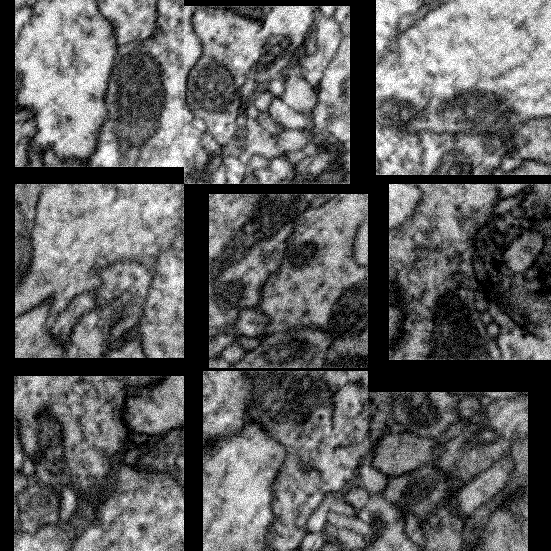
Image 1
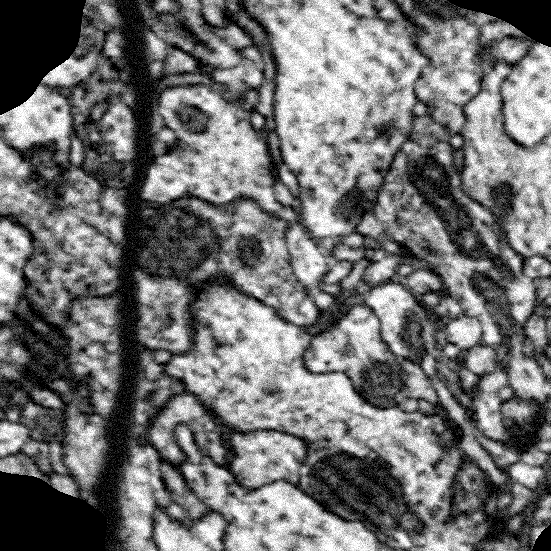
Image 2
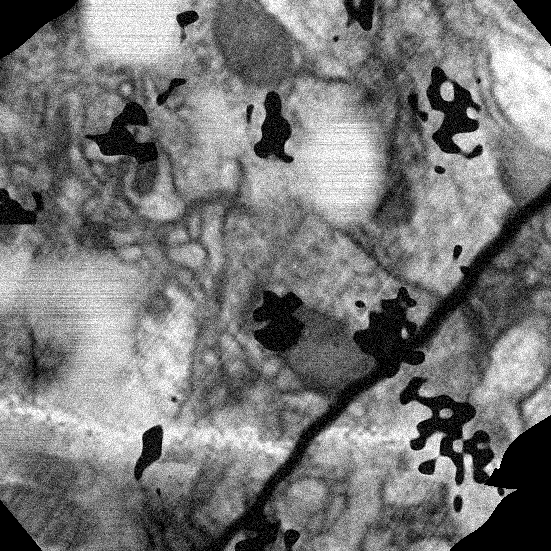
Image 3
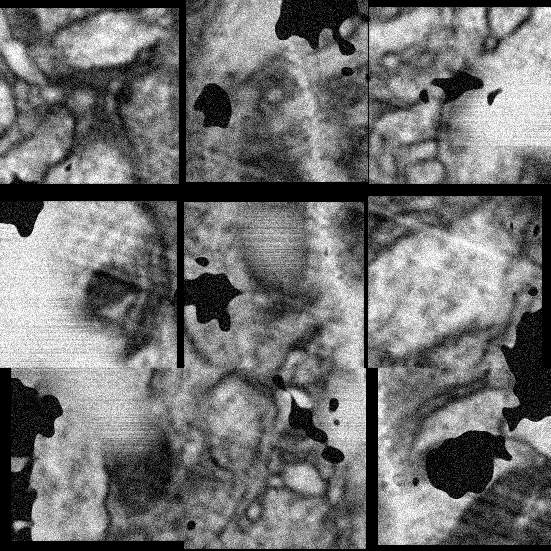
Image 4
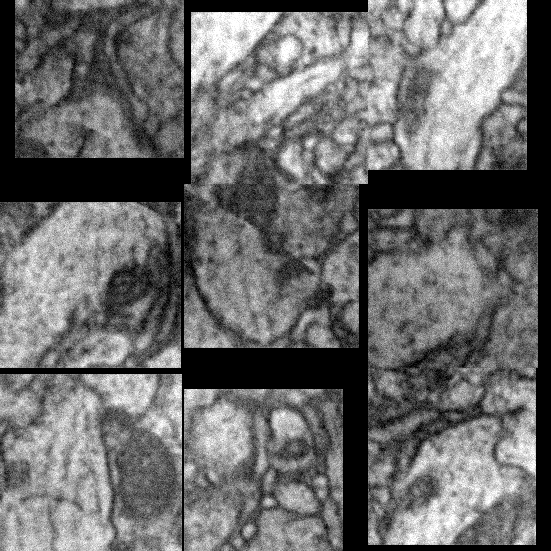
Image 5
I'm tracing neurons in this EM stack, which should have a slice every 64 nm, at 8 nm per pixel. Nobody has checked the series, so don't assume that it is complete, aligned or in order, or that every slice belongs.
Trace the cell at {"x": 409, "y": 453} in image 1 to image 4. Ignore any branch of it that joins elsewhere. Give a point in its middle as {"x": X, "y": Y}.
{"x": 408, "y": 87}

